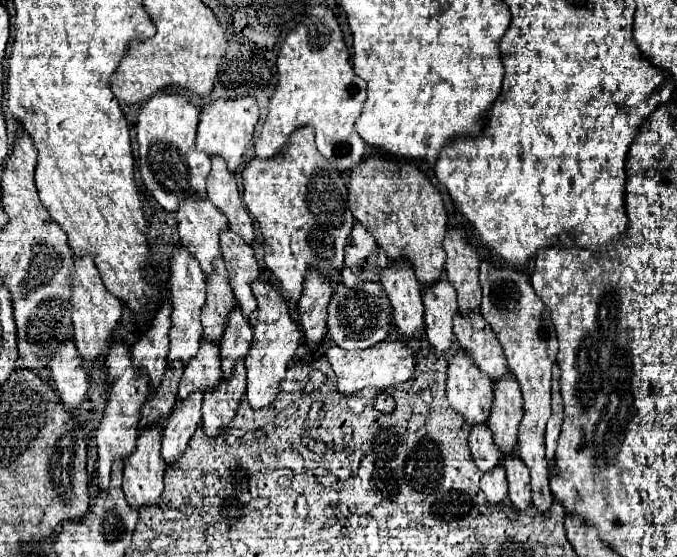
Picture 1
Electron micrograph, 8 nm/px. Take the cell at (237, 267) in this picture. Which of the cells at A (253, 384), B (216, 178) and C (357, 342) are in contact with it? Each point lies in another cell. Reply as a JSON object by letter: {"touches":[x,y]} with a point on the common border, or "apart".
{"A":{"touches":[254,297]},"B":{"touches":[239,235]},"C":"apart"}

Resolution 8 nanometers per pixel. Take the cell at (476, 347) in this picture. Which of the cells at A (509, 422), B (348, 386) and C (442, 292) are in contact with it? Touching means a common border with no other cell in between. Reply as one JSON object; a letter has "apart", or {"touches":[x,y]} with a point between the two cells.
{"A":{"touches":[501,376]},"B":"apart","C":{"touches":[452,324]}}

